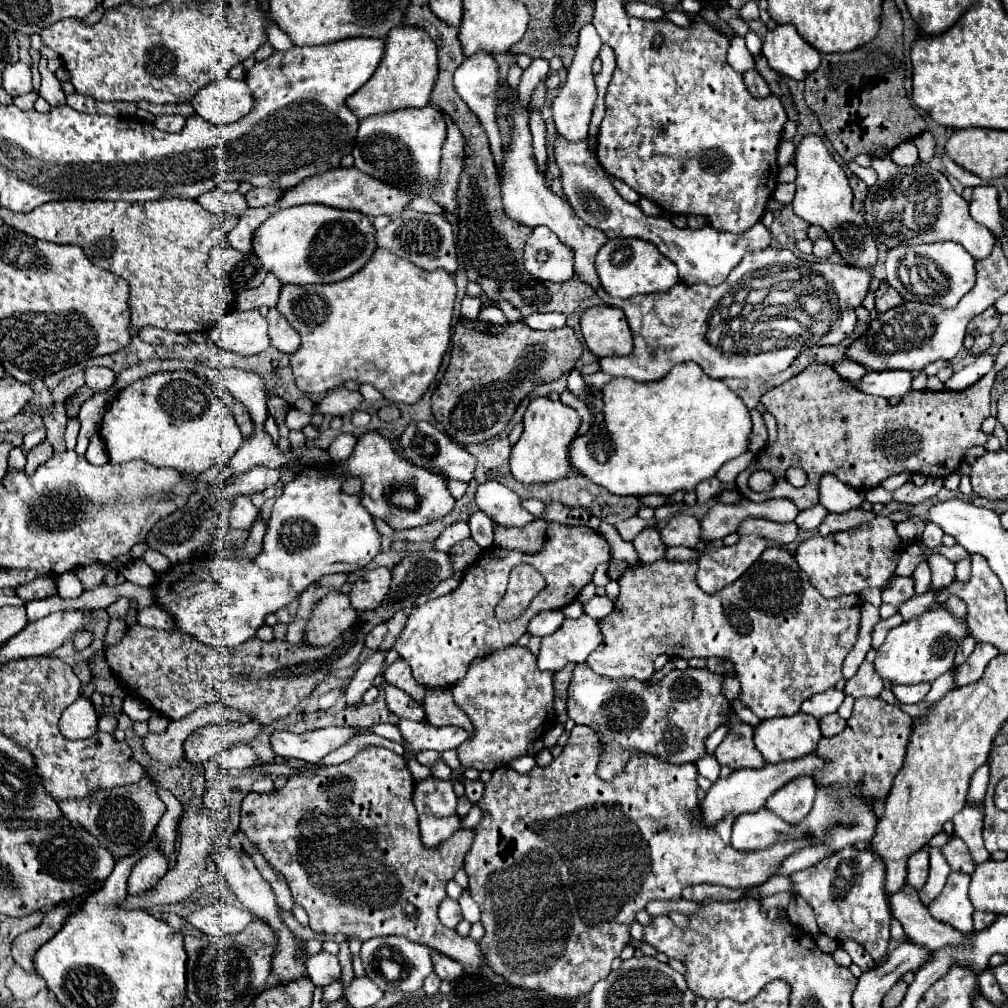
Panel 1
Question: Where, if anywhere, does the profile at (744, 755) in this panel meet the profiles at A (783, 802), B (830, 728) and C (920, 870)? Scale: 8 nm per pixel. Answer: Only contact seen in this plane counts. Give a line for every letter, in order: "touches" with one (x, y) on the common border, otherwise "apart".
A: apart
B: apart
C: apart

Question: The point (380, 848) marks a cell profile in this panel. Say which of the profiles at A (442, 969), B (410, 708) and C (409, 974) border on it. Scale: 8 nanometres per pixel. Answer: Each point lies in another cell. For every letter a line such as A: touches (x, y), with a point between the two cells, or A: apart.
A: touches (446, 955)
B: apart
C: touches (402, 936)

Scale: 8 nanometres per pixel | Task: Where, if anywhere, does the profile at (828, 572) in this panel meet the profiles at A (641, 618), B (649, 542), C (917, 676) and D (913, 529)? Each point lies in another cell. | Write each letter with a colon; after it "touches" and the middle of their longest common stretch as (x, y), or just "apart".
A: touches (814, 585)
B: apart
C: apart
D: touches (897, 532)

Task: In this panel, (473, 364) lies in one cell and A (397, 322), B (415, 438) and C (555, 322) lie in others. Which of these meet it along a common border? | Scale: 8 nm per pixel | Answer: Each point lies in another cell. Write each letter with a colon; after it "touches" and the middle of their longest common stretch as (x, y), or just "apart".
A: touches (450, 340)
B: touches (451, 438)
C: touches (540, 329)

